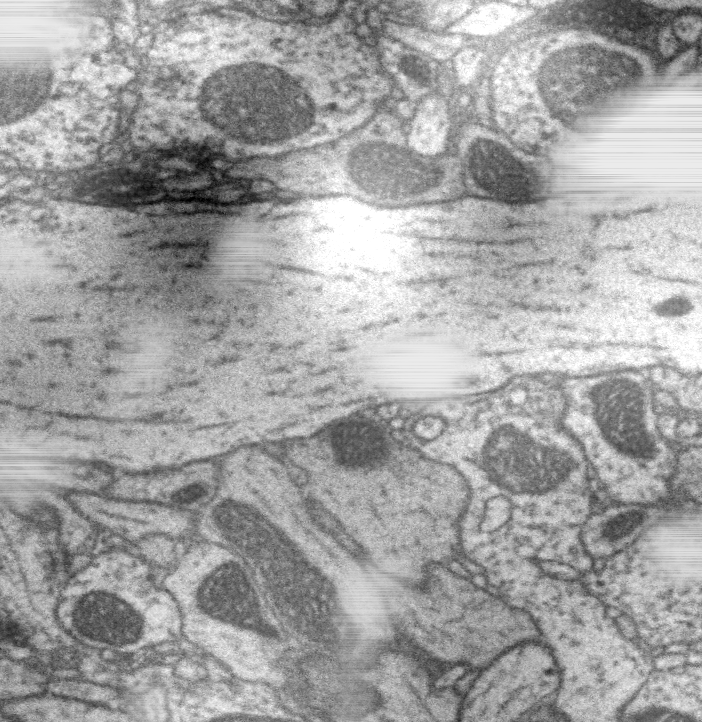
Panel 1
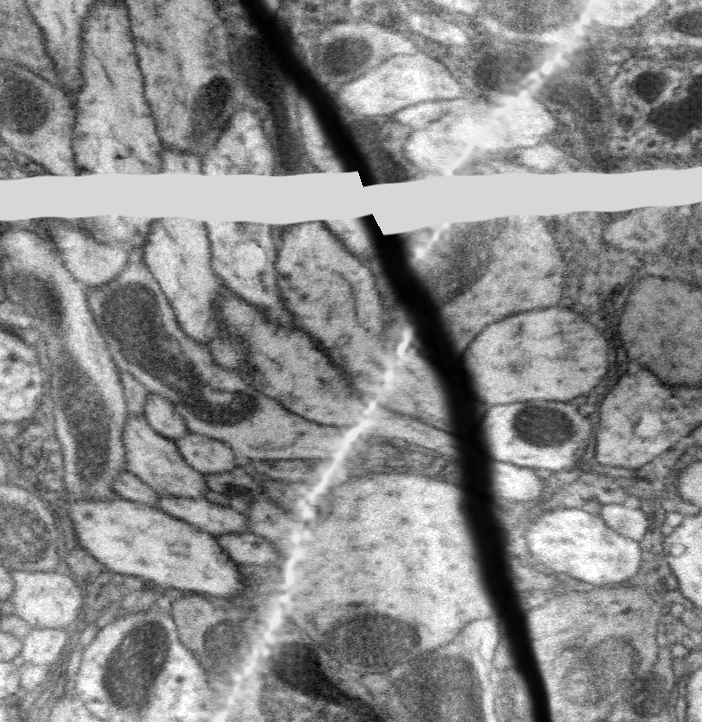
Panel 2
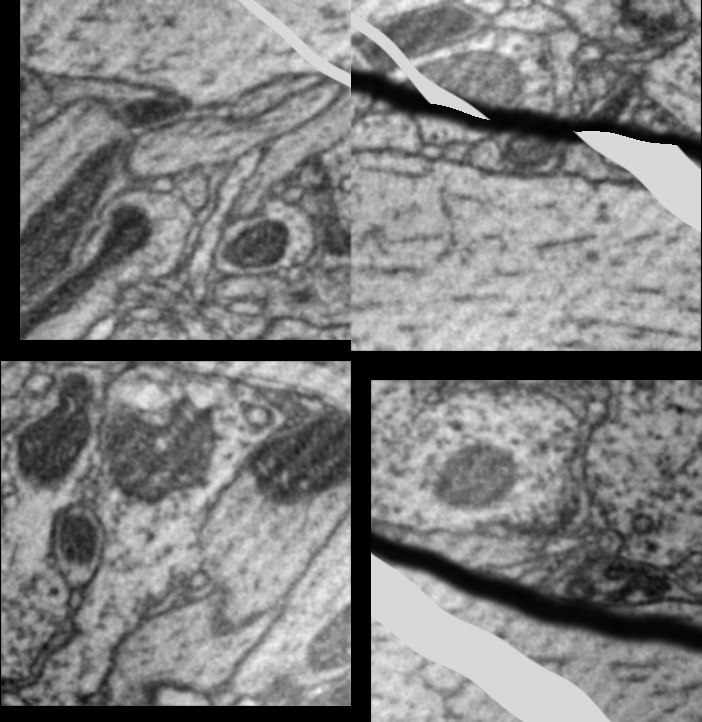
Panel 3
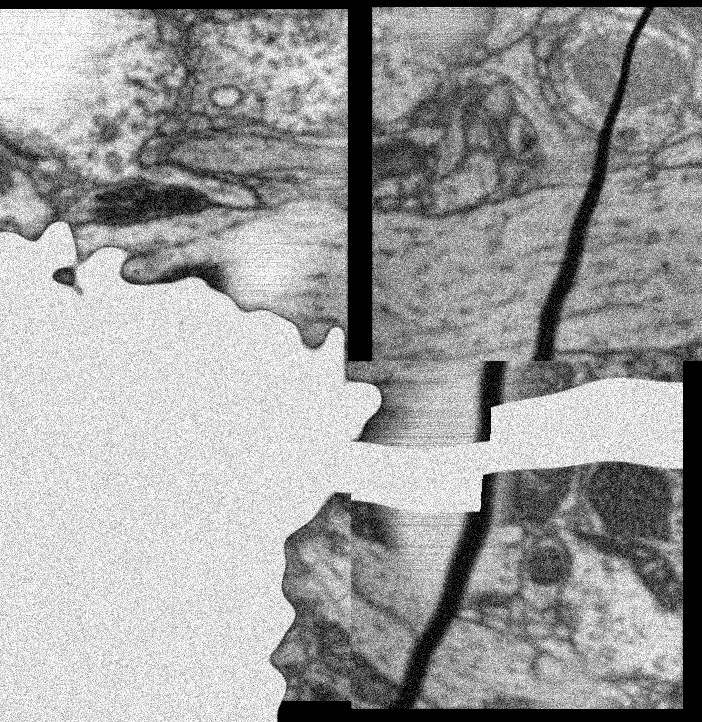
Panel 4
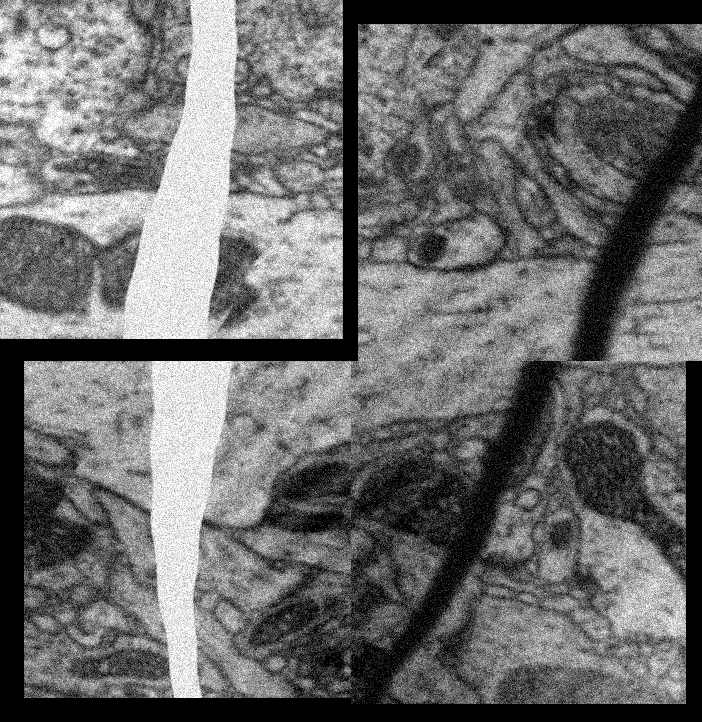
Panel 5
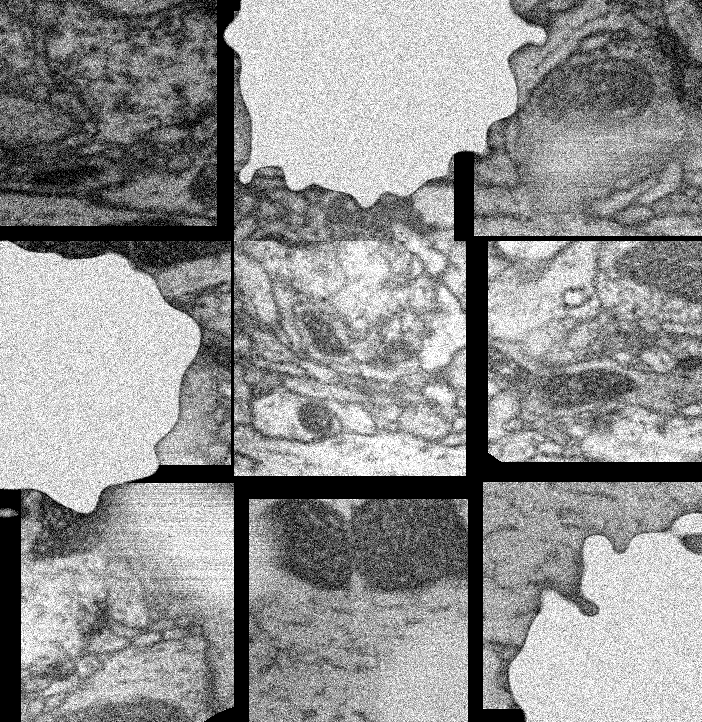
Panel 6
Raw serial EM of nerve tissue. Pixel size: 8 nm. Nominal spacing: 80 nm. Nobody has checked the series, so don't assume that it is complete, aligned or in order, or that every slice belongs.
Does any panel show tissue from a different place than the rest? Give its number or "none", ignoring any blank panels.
2

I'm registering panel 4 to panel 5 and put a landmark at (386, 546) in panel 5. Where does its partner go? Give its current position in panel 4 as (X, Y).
(352, 555)

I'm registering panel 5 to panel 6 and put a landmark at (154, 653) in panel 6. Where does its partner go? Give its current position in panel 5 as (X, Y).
(536, 615)

